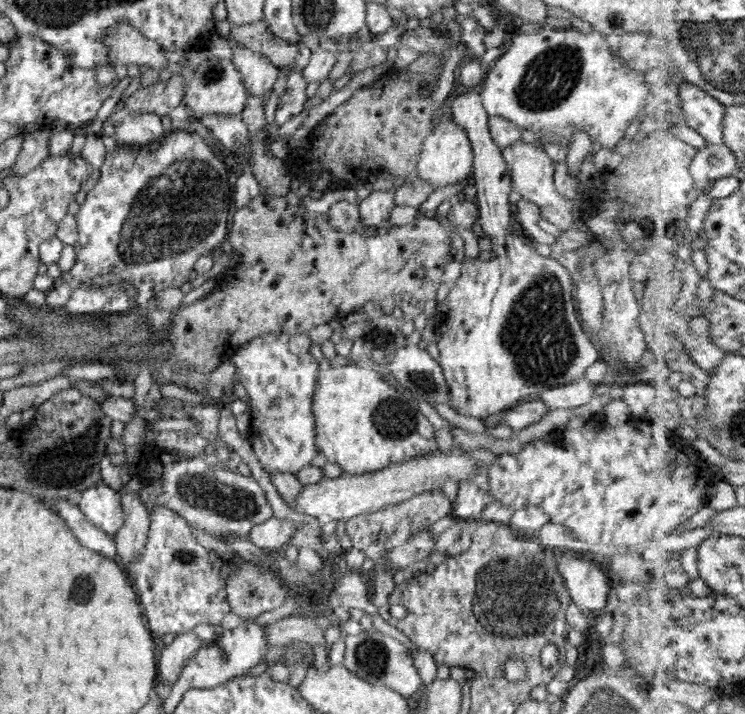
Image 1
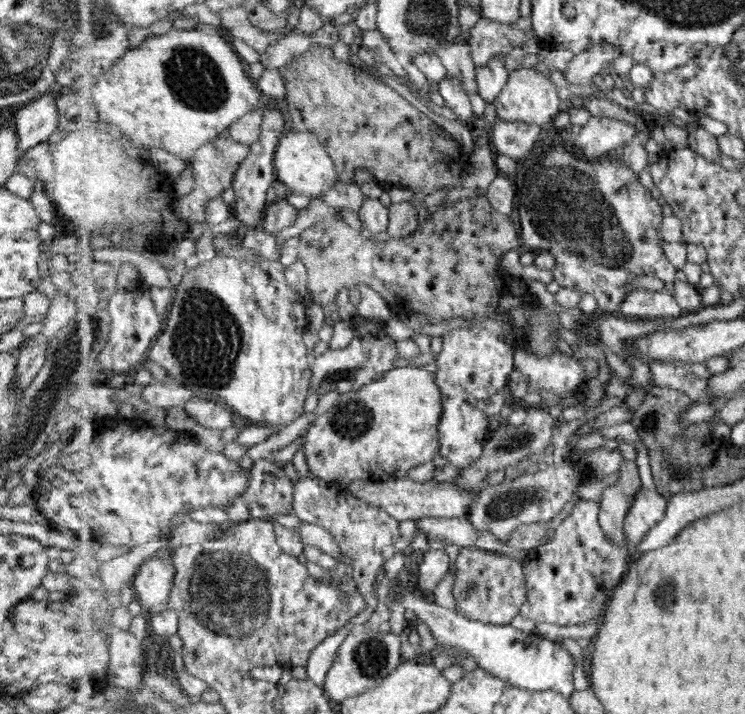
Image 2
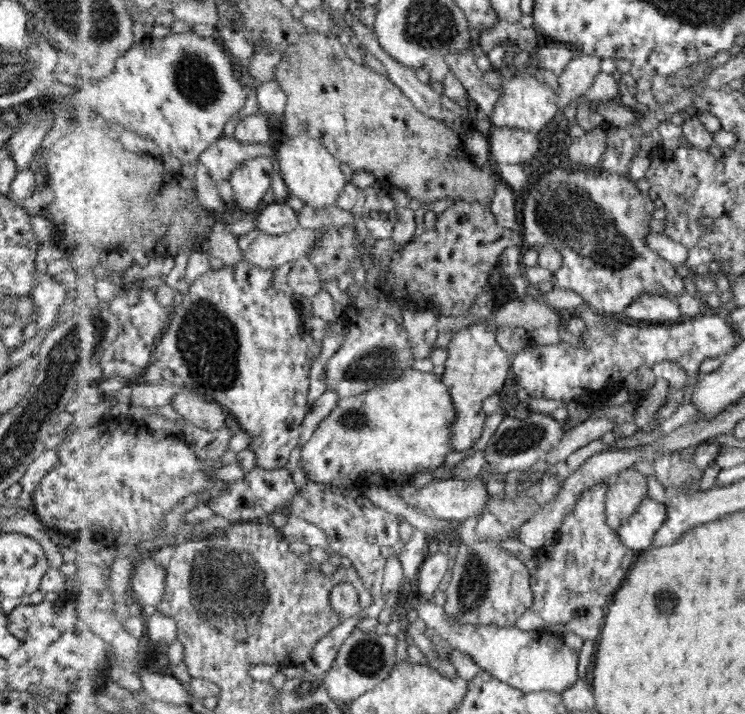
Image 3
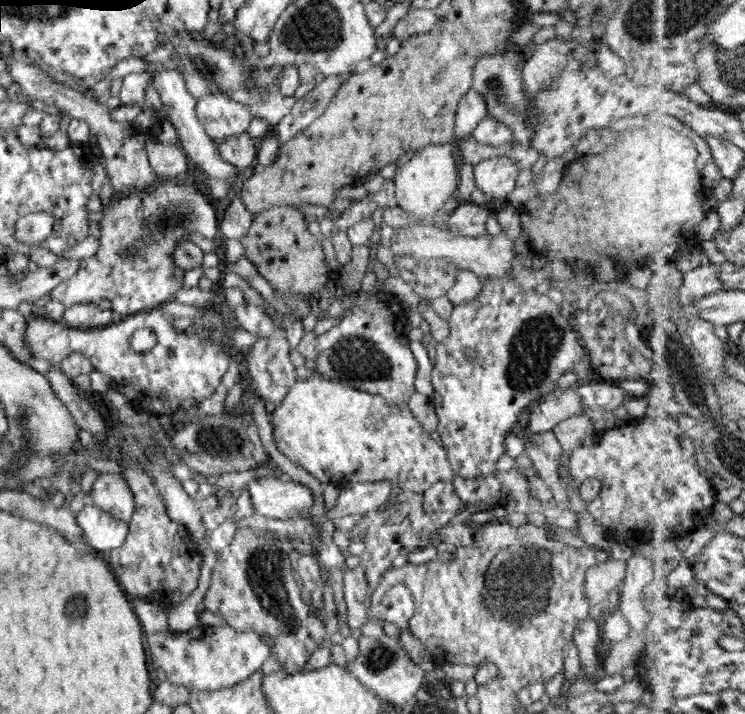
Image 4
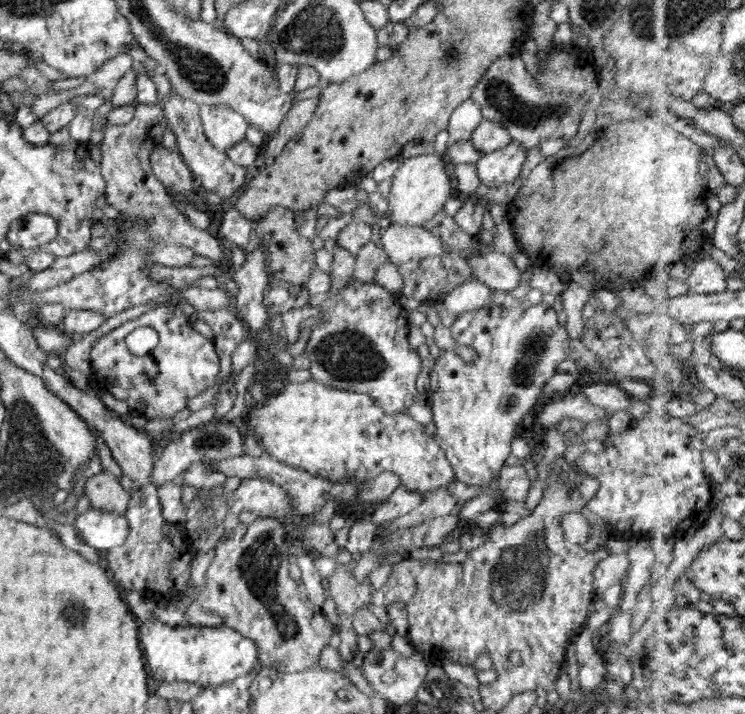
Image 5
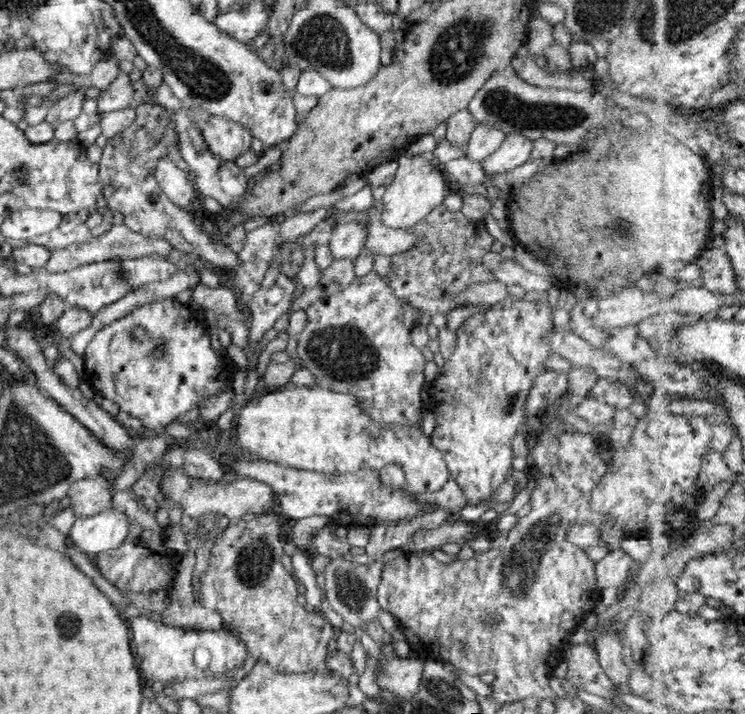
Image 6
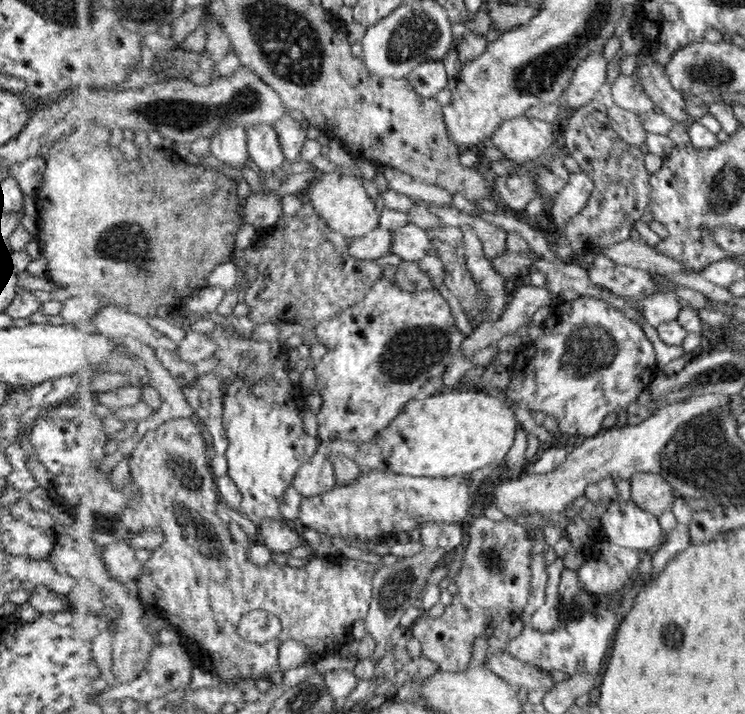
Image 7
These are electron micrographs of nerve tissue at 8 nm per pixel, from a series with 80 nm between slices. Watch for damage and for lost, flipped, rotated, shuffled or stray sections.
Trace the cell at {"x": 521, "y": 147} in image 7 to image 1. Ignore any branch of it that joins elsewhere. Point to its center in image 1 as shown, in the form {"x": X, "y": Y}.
{"x": 215, "y": 89}

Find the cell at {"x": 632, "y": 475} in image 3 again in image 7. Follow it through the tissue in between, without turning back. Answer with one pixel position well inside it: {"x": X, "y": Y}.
{"x": 653, "y": 492}

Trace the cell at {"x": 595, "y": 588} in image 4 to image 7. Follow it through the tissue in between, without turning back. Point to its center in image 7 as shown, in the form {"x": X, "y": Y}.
{"x": 120, "y": 560}

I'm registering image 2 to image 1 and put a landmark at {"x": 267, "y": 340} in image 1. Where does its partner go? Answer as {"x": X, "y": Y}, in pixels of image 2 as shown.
{"x": 477, "y": 340}

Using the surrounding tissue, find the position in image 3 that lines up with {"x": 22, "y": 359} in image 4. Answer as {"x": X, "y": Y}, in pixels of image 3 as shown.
{"x": 722, "y": 359}

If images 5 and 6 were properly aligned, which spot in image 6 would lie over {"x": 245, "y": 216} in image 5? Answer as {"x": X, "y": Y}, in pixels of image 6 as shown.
{"x": 245, "y": 217}

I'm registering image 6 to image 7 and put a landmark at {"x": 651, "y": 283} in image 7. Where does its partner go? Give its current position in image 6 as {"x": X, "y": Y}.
{"x": 98, "y": 273}

